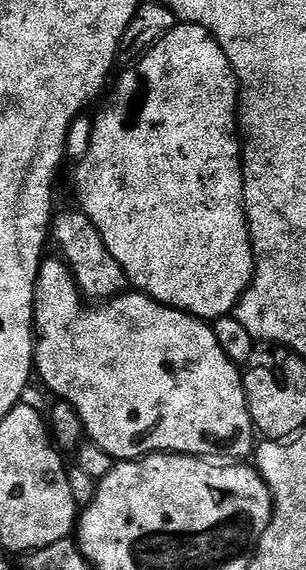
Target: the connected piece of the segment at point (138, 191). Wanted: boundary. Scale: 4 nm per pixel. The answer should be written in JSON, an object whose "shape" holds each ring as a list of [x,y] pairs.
{"shape":[[[180,22],[170,32],[166,32],[166,36],[162,36],[162,40],[158,40],[146,51],[145,54],[139,55],[137,66],[132,66],[120,79],[111,87],[112,95],[108,98],[108,103],[100,110],[100,115],[95,115],[92,124],[92,139],[90,140],[90,148],[86,152],[86,156],[79,159],[75,163],[76,166],[76,198],[79,209],[84,211],[86,216],[90,216],[90,220],[94,220],[94,228],[98,228],[102,240],[106,240],[106,248],[110,248],[110,256],[114,256],[114,260],[118,260],[118,264],[122,264],[122,272],[126,272],[129,283],[139,293],[148,295],[155,302],[160,302],[163,306],[173,306],[176,310],[181,310],[187,314],[192,314],[196,318],[205,320],[215,320],[218,318],[229,317],[235,311],[236,305],[240,303],[240,297],[248,290],[248,285],[252,283],[252,273],[256,267],[256,261],[252,255],[252,237],[248,231],[248,217],[244,211],[244,164],[242,161],[242,142],[238,137],[238,103],[240,101],[240,84],[236,81],[236,73],[230,64],[230,60],[226,60],[226,52],[222,52],[222,48],[218,44],[218,40],[214,40],[214,36],[206,28],[202,28],[193,22]]]}

